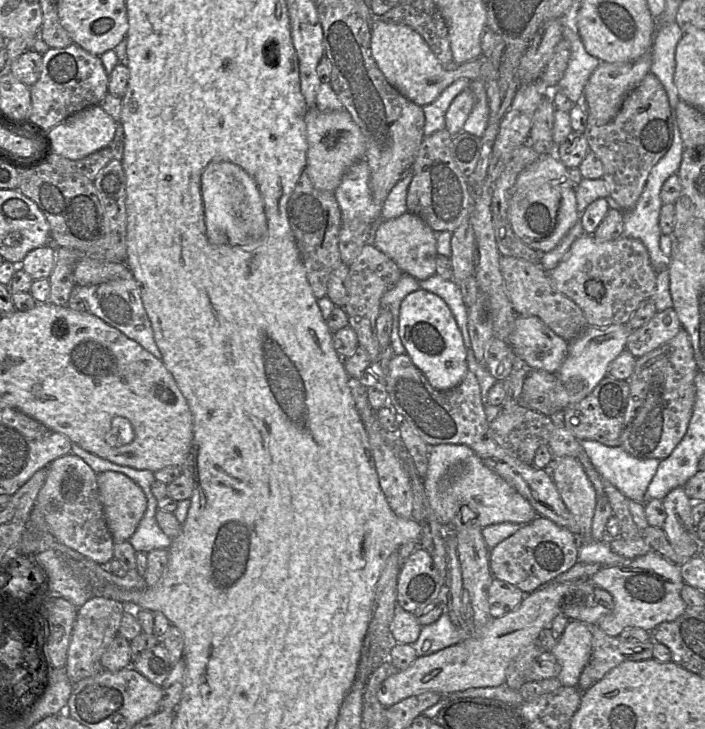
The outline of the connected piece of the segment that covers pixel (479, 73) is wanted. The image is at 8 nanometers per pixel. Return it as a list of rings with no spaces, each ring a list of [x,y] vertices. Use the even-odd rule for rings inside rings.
[[[373,18],[371,24],[371,54],[389,84],[421,107],[435,101],[445,88],[458,79],[487,82],[499,78],[499,63],[485,56],[464,63],[454,71],[448,71],[419,33],[408,26],[389,24],[379,18]]]

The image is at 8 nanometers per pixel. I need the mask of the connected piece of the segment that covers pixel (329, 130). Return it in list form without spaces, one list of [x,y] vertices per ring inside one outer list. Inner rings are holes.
[[[310,107],[305,113],[307,154],[306,172],[314,187],[334,192],[348,168],[365,158],[366,140],[359,126],[346,110],[320,111]]]

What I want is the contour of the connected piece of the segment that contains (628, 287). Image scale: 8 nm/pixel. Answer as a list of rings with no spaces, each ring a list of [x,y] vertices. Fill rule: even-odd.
[[[586,233],[572,243],[562,261],[548,274],[553,286],[582,310],[587,327],[626,325],[639,304],[652,296],[657,275],[640,240],[623,236],[612,241],[600,241]],[[592,279],[600,281],[605,288],[605,295],[599,300],[586,294],[585,284]]]

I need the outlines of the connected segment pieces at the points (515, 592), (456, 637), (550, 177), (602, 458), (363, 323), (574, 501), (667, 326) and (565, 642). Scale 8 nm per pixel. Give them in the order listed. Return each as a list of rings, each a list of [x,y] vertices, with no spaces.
[[[494,578],[488,588],[487,598],[492,618],[499,618],[515,609],[526,594],[516,586]]]
[[[446,610],[432,624],[421,627],[415,643],[411,644],[418,656],[428,656],[462,641],[462,635],[452,624]]]
[[[546,154],[540,155],[517,177],[508,219],[514,233],[540,253],[553,250],[580,218],[575,187],[568,170],[555,154]]]
[[[581,440],[591,463],[602,479],[610,482],[628,499],[644,504],[646,490],[661,462],[659,459],[638,459],[631,456],[621,446],[609,447],[592,440]]]
[[[373,243],[365,244],[357,258],[348,267],[348,300],[343,310],[347,314],[349,326],[357,335],[359,346],[367,351],[371,363],[374,363],[380,355],[376,320],[381,310],[381,299],[387,291],[396,285],[403,272],[392,259],[378,250]]]
[[[564,456],[548,466],[552,466],[552,480],[564,504],[580,526],[580,541],[590,540],[597,495],[582,464],[577,458]]]
[[[674,308],[657,311],[648,323],[630,332],[626,349],[637,359],[666,344],[681,328]]]
[[[571,620],[552,655],[561,665],[558,679],[566,687],[578,687],[580,676],[592,655],[592,633],[586,623]]]

